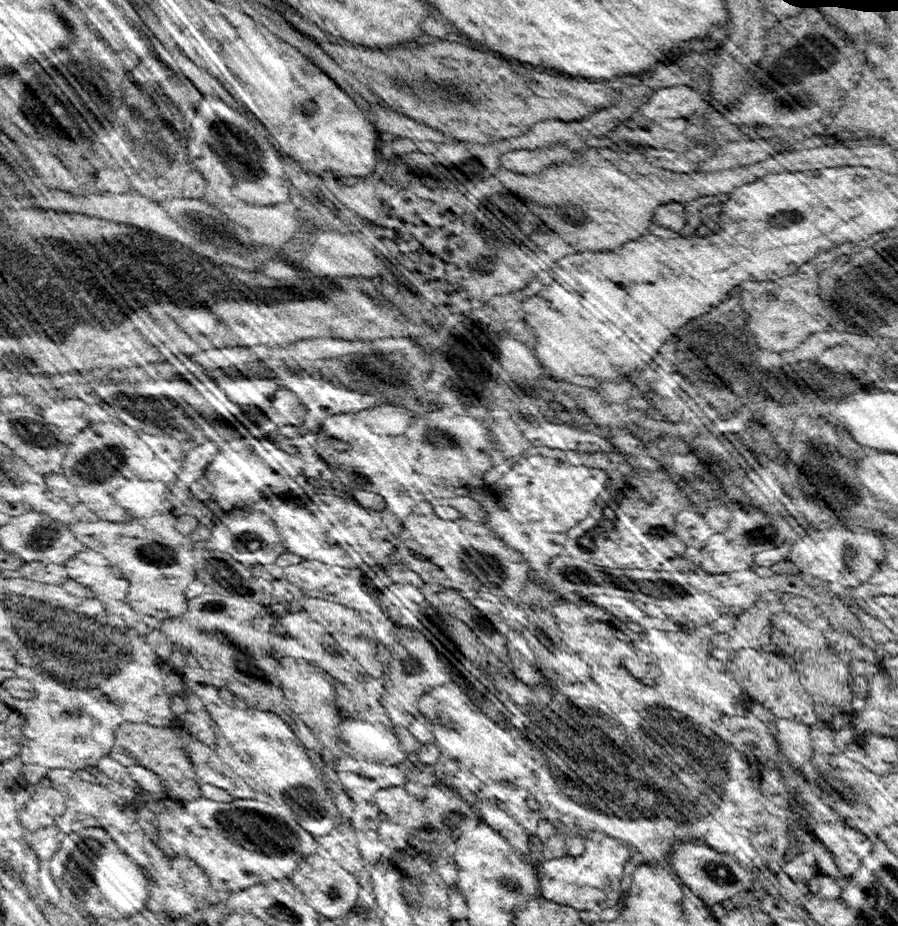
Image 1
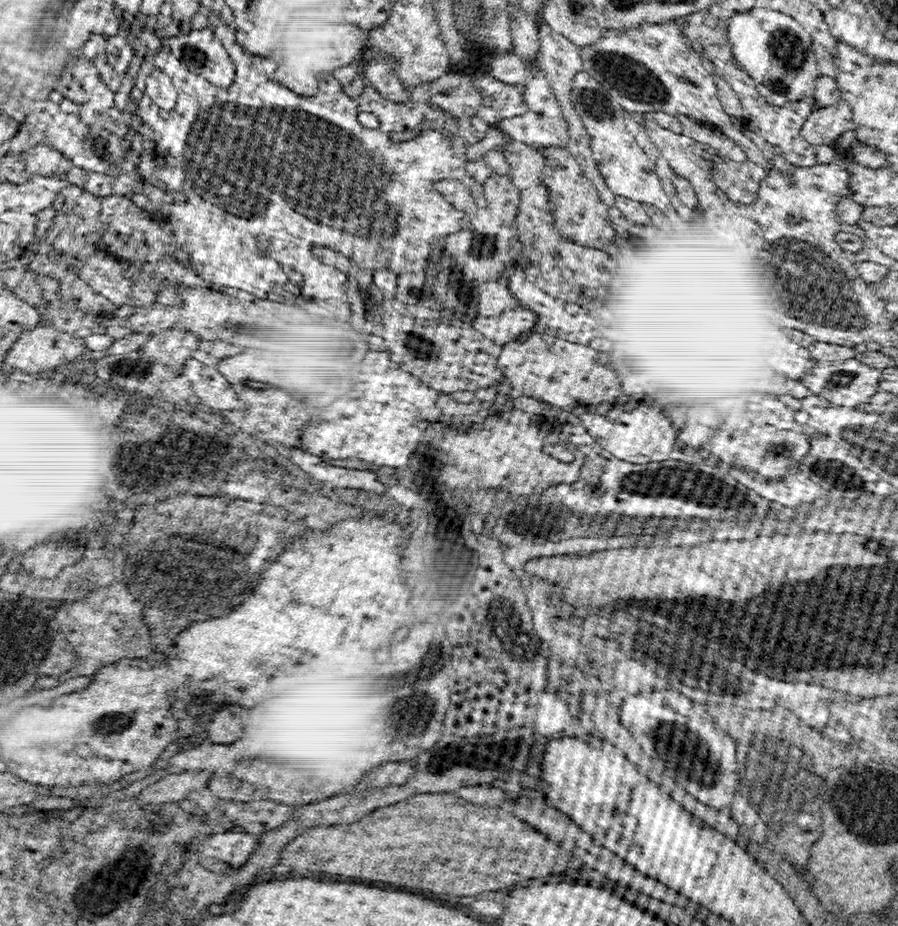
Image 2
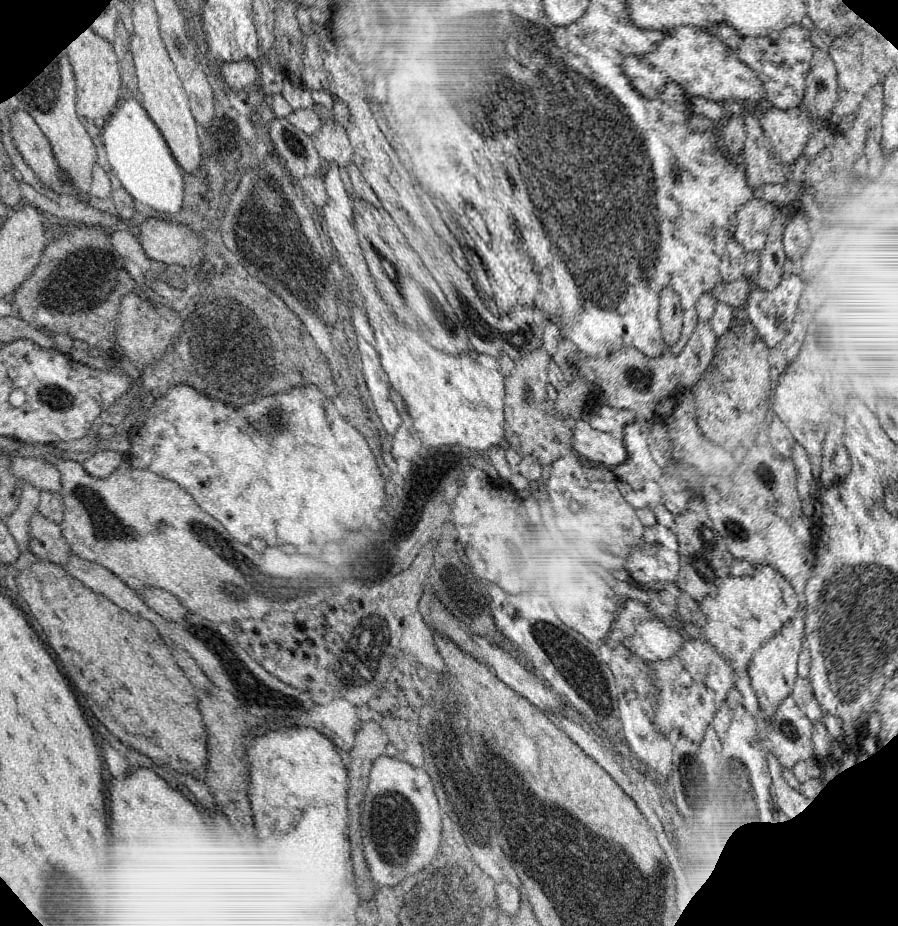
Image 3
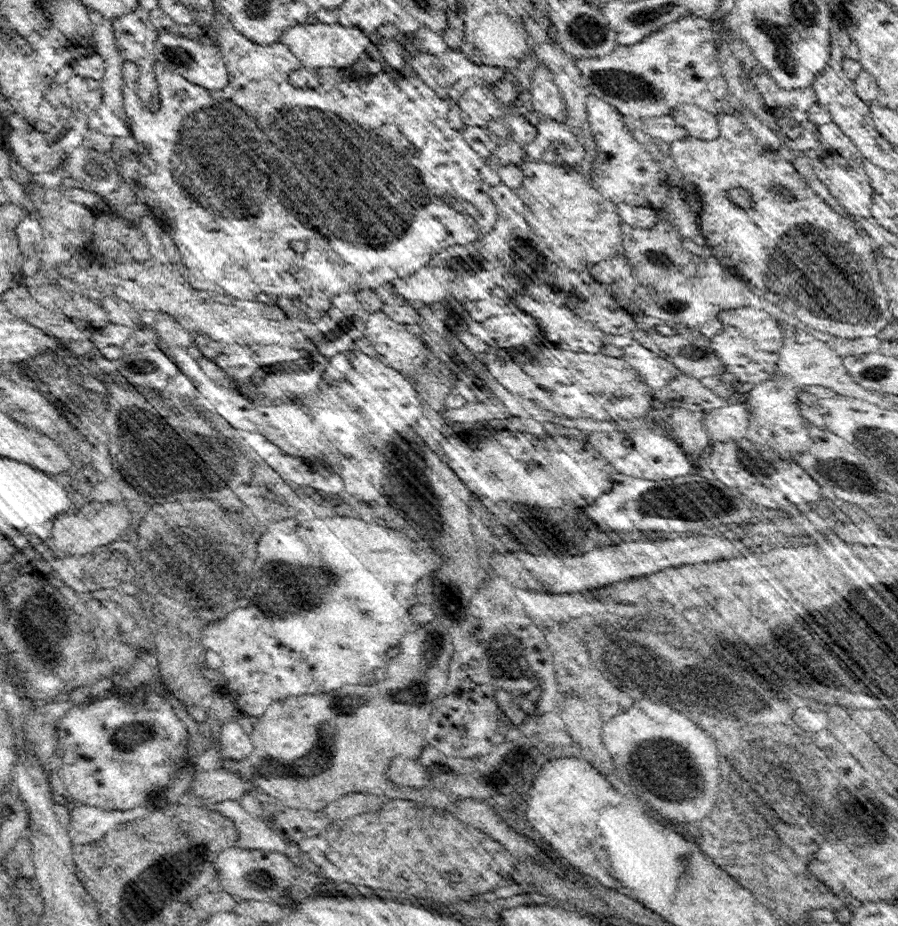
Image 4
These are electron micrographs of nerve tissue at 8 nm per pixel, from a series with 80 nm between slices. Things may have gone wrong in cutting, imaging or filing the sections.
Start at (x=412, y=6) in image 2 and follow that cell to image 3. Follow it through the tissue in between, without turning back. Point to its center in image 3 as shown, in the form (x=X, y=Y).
(x=788, y=130)

